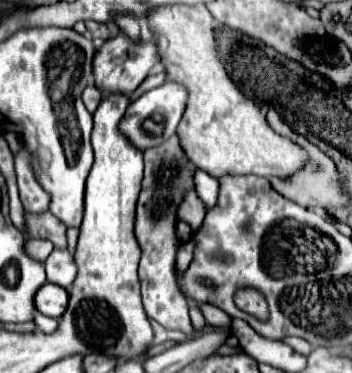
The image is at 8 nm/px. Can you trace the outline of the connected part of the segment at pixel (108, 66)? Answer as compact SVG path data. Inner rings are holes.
M118 35L114 39L108 39L102 49L94 53L94 83L102 93L122 93L128 95L138 89L138 85L148 77L150 67L158 63L158 47L154 41L130 41L126 35Z

